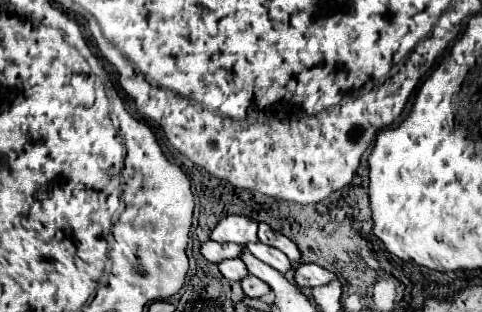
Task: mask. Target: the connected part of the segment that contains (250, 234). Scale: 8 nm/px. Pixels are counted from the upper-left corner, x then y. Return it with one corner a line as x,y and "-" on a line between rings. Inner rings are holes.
226,216
218,222
210,238
216,242
248,244
248,242
258,242
256,232
258,232
258,222
246,216

